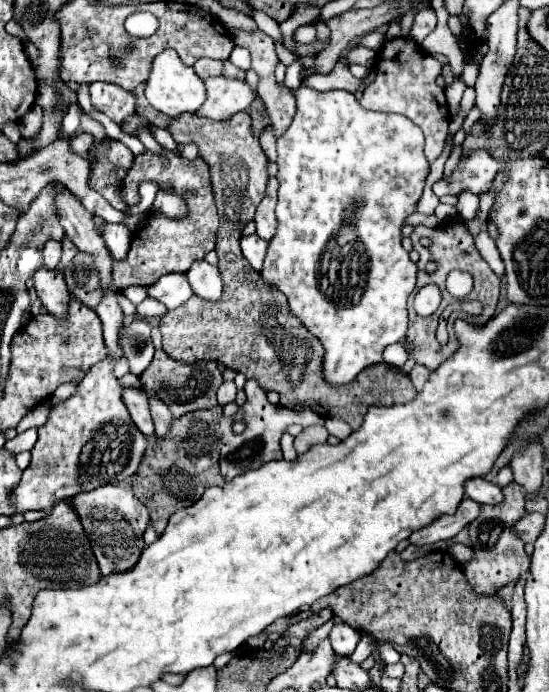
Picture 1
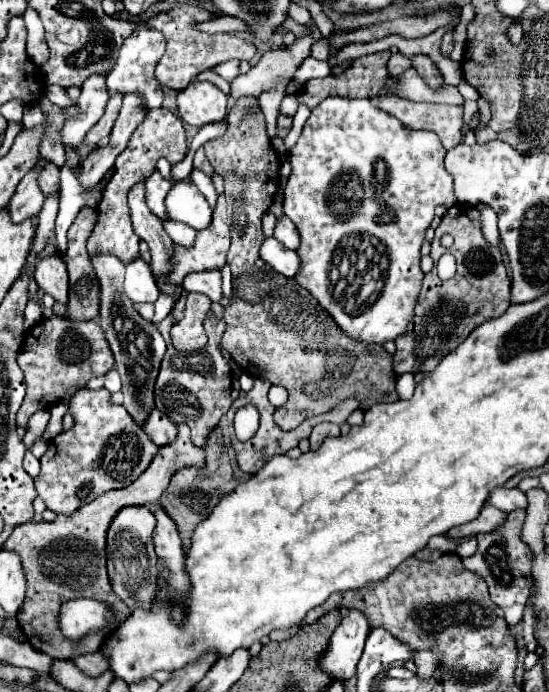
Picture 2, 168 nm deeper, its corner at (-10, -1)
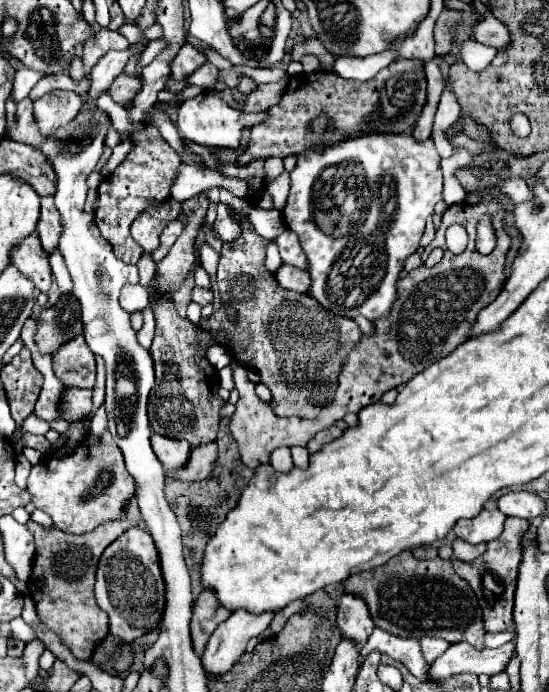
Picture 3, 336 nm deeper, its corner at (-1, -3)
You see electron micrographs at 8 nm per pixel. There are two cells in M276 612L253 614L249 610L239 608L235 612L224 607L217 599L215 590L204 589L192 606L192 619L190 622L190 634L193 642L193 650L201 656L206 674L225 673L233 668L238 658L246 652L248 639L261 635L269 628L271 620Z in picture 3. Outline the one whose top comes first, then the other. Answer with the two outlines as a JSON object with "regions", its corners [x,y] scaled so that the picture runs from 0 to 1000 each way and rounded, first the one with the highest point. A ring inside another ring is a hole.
{"regions":[[[[372,851],[350,876],[350,895],[346,899],[346,916],[352,928],[352,939],[359,947],[370,948],[377,926],[388,912],[406,897],[423,889],[421,880],[408,877],[395,866],[392,853]]],[[[435,879],[401,900],[375,929],[366,948],[375,974],[410,973],[424,965],[434,951],[448,942],[452,923],[475,918],[490,908],[503,884],[461,887]]]]}

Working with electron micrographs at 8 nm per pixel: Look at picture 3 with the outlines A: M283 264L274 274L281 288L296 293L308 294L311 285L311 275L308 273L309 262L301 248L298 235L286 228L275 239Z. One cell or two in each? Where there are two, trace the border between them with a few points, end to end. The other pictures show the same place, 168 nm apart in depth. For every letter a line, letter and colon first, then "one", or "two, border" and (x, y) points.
A: two, border (283, 264), (291, 264), (294, 267), (307, 270)

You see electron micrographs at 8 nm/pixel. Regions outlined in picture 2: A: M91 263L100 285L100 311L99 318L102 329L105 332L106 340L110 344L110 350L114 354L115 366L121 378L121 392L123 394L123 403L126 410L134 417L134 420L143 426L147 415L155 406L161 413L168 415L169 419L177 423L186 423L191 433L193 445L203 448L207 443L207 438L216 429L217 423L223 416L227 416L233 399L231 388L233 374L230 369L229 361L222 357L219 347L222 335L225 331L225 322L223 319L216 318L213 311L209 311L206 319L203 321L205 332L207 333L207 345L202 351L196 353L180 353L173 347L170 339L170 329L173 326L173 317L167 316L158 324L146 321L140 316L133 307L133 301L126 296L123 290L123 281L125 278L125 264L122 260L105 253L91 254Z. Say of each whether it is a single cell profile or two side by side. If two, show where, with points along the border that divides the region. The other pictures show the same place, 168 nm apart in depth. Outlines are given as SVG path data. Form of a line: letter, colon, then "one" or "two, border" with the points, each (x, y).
A: two, border (157, 324), (157, 330), (166, 344), (166, 349), (153, 384), (155, 405)

